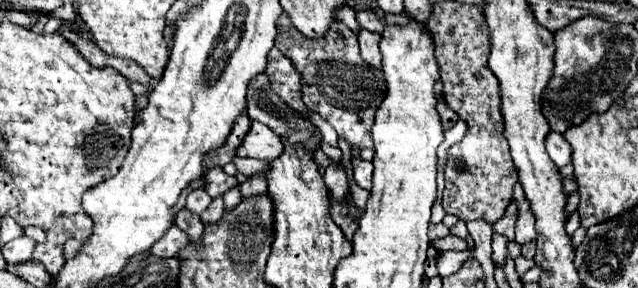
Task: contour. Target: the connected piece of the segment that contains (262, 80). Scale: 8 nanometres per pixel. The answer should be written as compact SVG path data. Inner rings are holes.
M258 74L248 84L248 114L252 120L258 120L266 126L270 126L278 136L288 134L288 142L304 142L312 130L308 130L306 122L300 122L284 102L280 102L278 94L272 92L268 76Z

